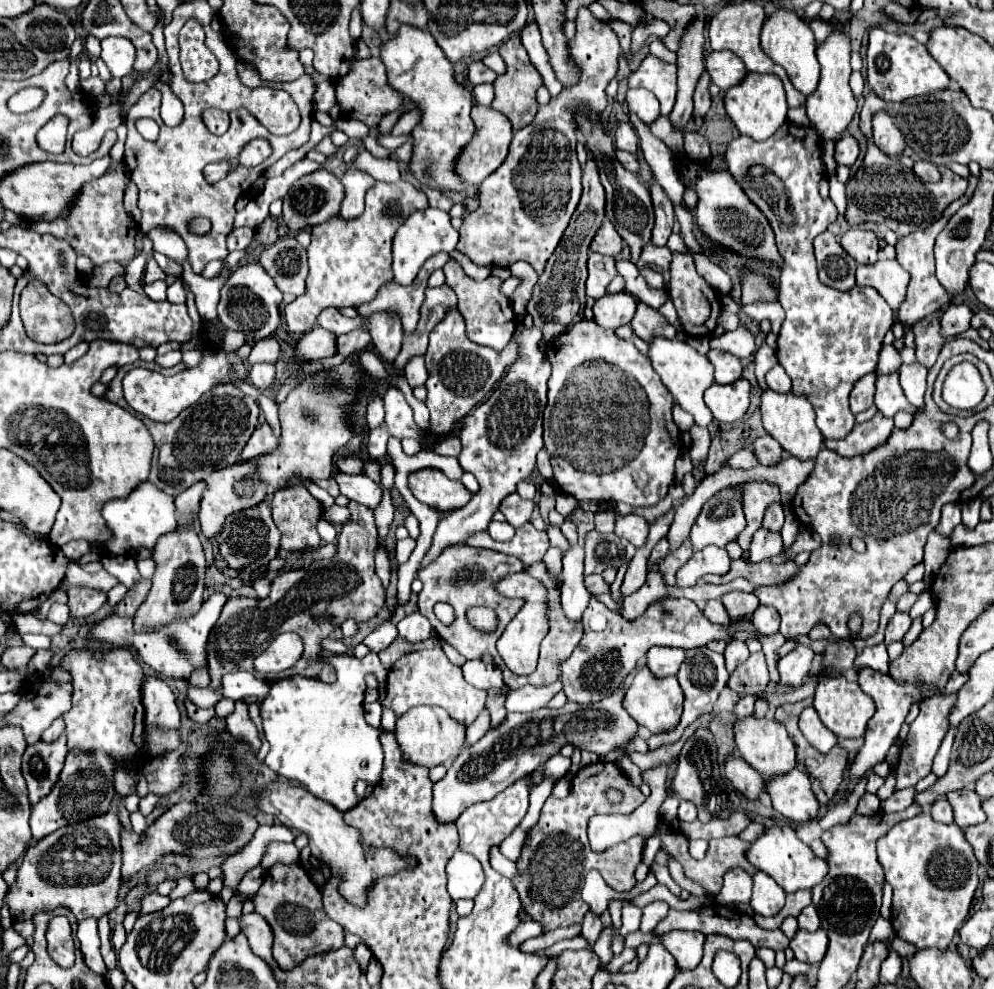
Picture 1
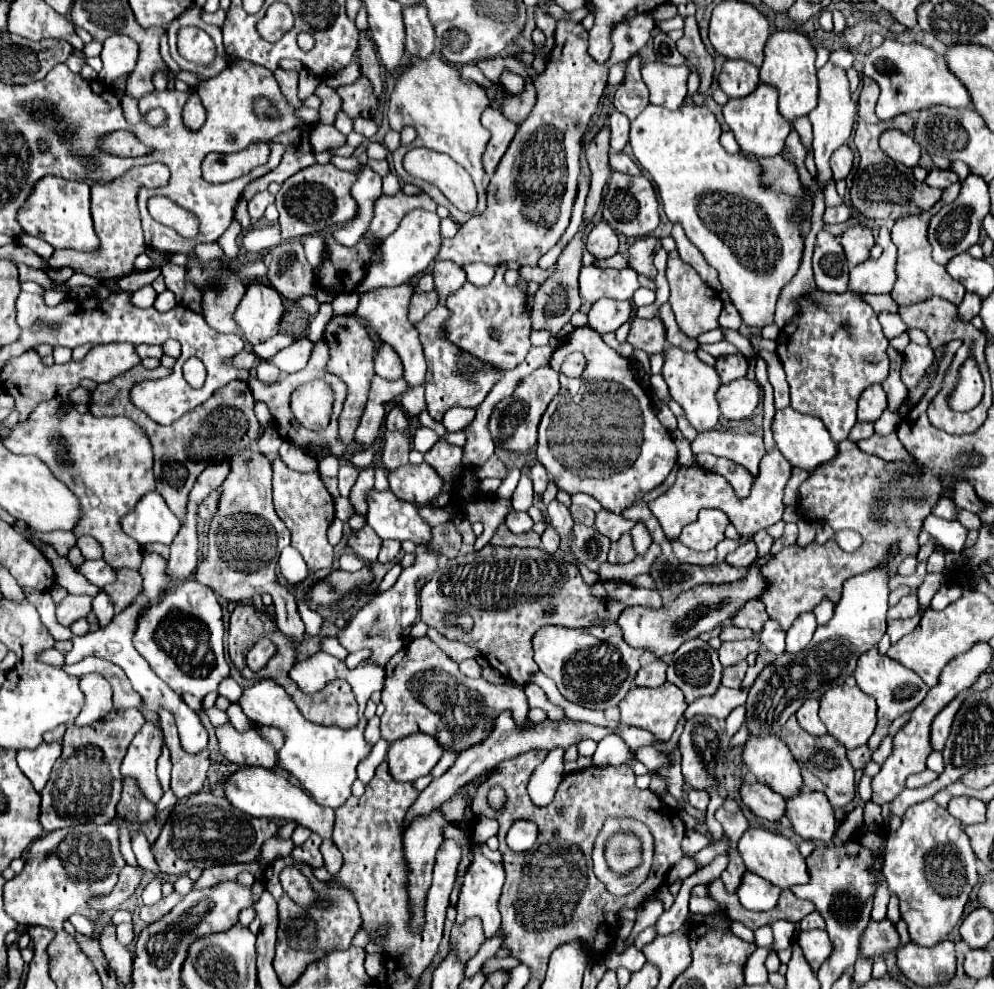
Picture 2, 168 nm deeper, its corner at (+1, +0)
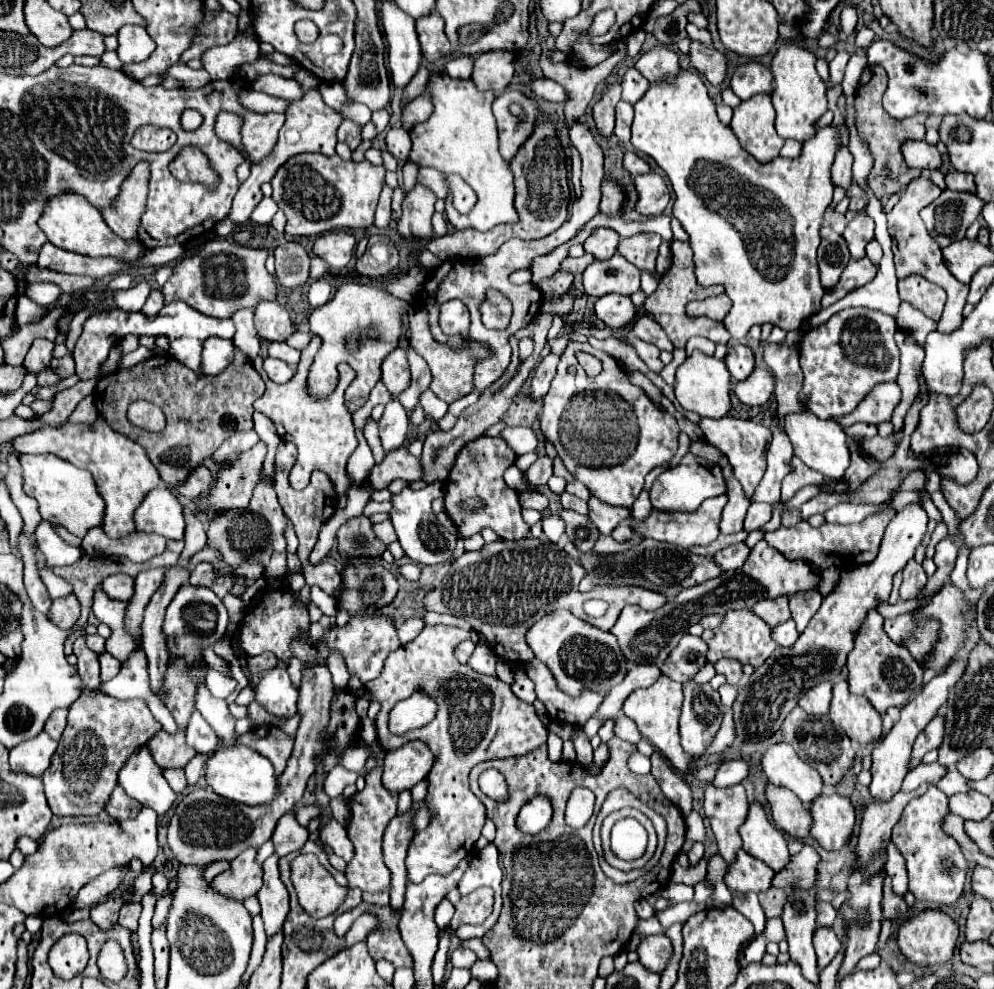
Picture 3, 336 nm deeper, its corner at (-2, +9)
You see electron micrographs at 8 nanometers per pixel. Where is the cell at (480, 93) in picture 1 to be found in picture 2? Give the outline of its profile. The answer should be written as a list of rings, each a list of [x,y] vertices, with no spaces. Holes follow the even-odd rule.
[[[470,63],[470,65],[462,65],[460,67],[460,77],[464,79],[464,81],[476,81],[480,87],[492,87],[492,83],[480,73],[480,69],[476,67],[476,63]]]

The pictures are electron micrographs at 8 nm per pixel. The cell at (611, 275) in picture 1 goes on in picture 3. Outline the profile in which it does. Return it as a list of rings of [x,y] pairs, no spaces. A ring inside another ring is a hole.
[[[615,254],[609,260],[589,264],[583,272],[583,286],[593,298],[601,298],[611,292],[631,296],[639,290],[639,276],[641,272],[631,262],[621,254]]]

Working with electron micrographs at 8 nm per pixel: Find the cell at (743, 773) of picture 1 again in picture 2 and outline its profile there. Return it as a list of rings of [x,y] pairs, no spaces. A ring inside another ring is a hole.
[[[744,783],[740,789],[742,803],[758,817],[780,821],[786,811],[786,799],[762,783]]]

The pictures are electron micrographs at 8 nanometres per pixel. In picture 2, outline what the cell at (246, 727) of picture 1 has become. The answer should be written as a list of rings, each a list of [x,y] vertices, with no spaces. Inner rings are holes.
[[[230,723],[216,727],[216,737],[220,743],[220,753],[226,761],[240,767],[276,767],[276,749],[272,743],[262,739],[256,729],[238,733]]]

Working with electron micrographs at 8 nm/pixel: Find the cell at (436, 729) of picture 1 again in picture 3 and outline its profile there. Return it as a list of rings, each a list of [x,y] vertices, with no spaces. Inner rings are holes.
[[[411,740],[399,750],[385,754],[383,762],[383,786],[393,792],[403,792],[421,782],[433,768],[433,754],[421,740]]]

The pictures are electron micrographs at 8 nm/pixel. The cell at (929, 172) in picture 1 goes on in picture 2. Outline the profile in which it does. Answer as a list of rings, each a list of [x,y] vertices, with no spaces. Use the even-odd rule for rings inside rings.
[[[930,169],[928,171],[928,177],[926,177],[926,183],[930,187],[938,187],[938,189],[946,189],[950,187],[952,183],[958,183],[960,177],[952,171],[942,171],[942,169]]]

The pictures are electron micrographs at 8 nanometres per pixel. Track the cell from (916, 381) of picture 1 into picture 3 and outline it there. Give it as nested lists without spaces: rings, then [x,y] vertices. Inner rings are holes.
[[[901,302],[901,308],[899,308],[899,314],[895,316],[897,320],[897,326],[907,330],[911,334],[911,338],[923,346],[925,344],[925,336],[935,330],[935,322],[931,322],[931,318],[927,318],[923,312],[911,308],[907,302]]]

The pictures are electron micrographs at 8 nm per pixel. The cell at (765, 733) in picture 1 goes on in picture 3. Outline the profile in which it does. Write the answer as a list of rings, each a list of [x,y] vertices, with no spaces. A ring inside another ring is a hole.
[[[773,744],[761,758],[761,766],[765,776],[775,786],[785,786],[795,792],[801,802],[807,806],[811,804],[823,788],[819,774],[803,762],[791,744]]]

